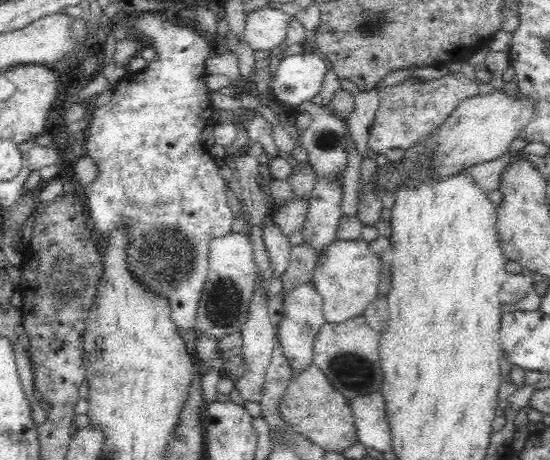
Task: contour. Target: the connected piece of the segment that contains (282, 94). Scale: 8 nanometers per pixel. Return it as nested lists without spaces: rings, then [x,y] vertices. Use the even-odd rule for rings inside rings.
[[[311,53],[286,55],[271,77],[270,96],[292,107],[308,102],[321,91],[326,63]]]

